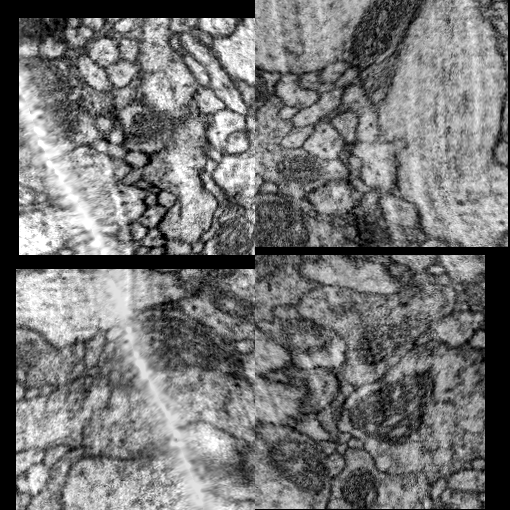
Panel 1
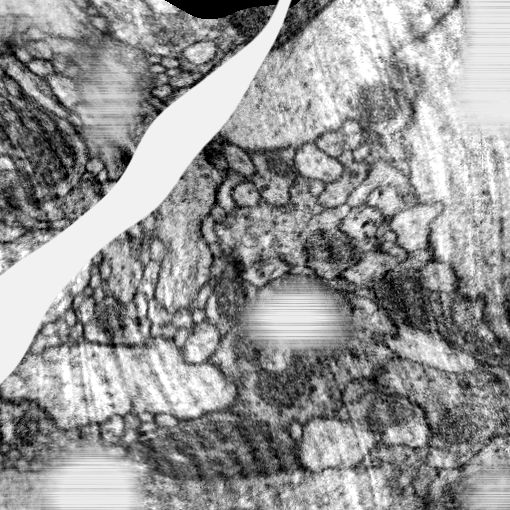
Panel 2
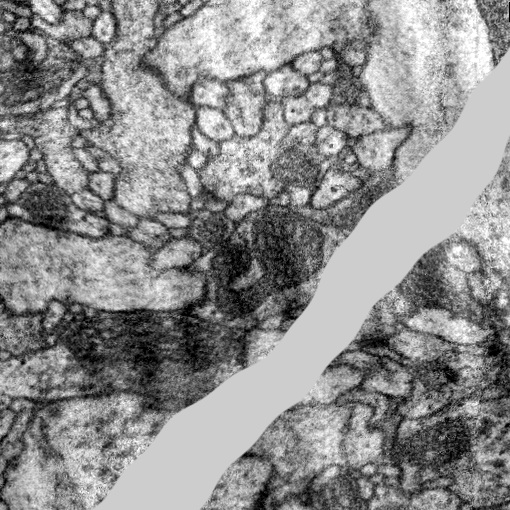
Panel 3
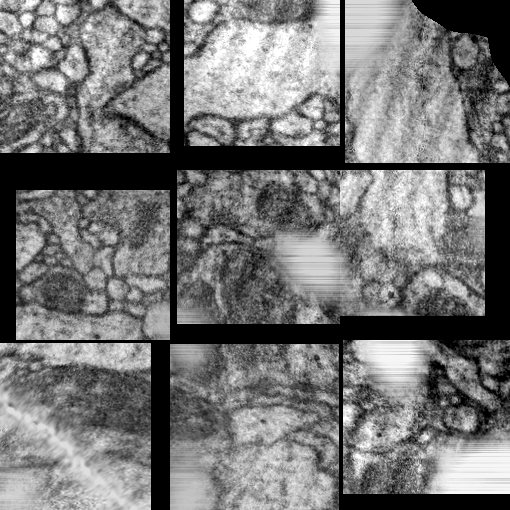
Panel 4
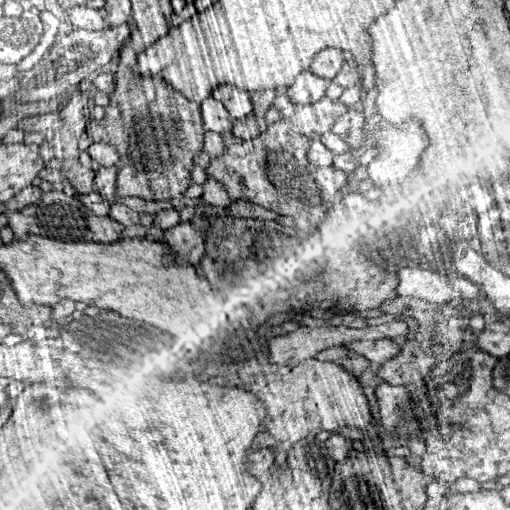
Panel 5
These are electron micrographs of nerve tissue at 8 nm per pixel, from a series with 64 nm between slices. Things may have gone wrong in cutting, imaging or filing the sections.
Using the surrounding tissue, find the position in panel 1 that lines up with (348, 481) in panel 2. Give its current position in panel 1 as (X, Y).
(268, 386)

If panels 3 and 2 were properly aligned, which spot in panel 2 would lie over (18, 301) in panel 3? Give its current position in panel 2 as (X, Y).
(76, 412)

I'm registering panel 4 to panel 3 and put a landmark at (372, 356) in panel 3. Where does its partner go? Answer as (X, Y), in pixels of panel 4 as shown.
(305, 398)

